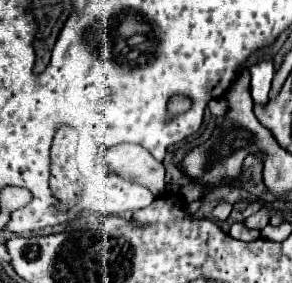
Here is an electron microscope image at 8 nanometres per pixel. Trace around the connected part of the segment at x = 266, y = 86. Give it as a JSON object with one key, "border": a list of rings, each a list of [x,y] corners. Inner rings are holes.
{"border":[[[255,67],[255,71],[251,73],[251,95],[253,95],[253,101],[255,103],[267,103],[269,89],[271,89],[271,79],[269,77],[265,79],[265,75],[261,75],[261,71]]]}

